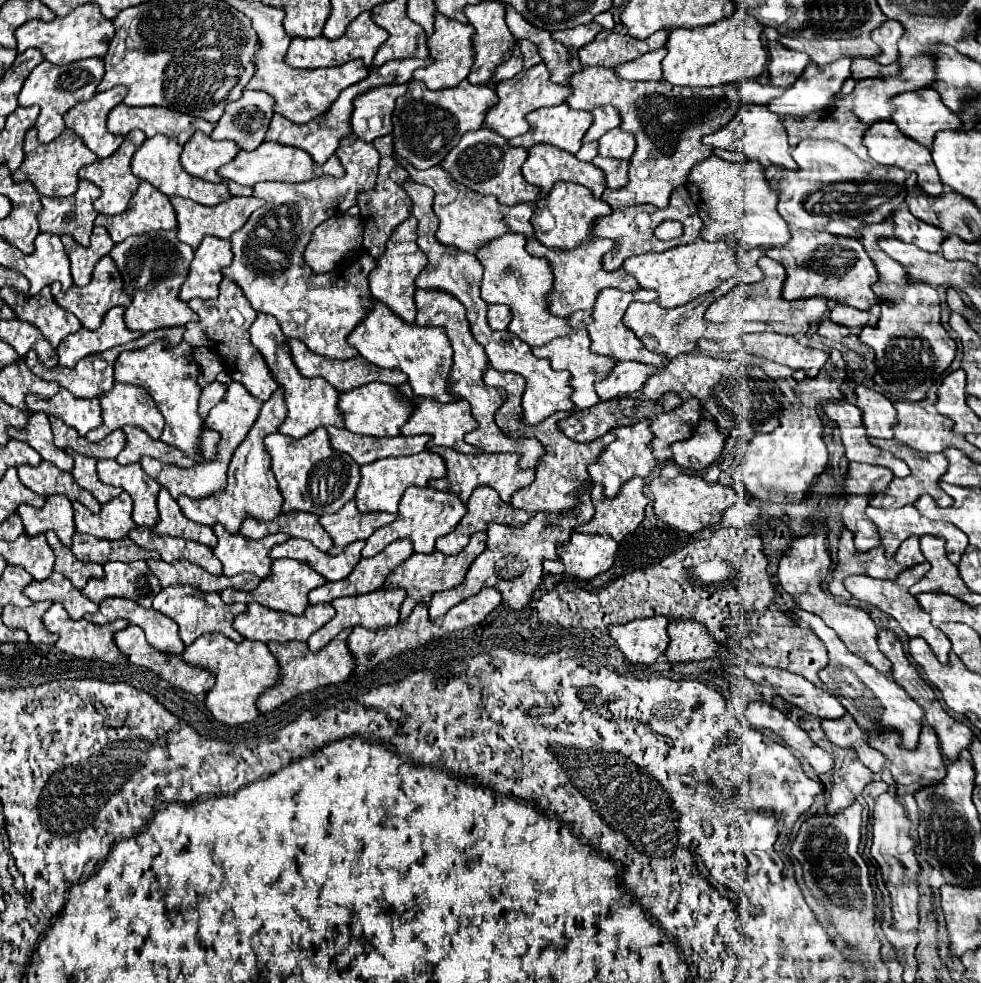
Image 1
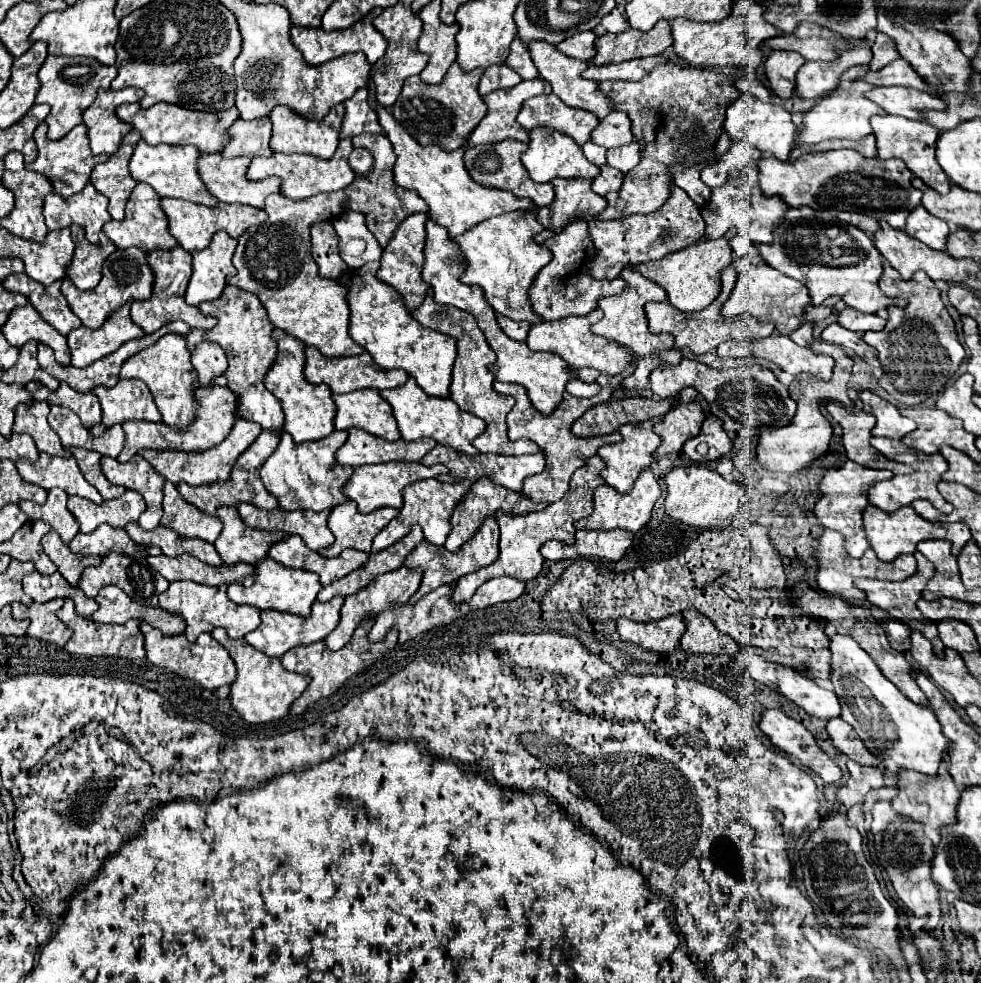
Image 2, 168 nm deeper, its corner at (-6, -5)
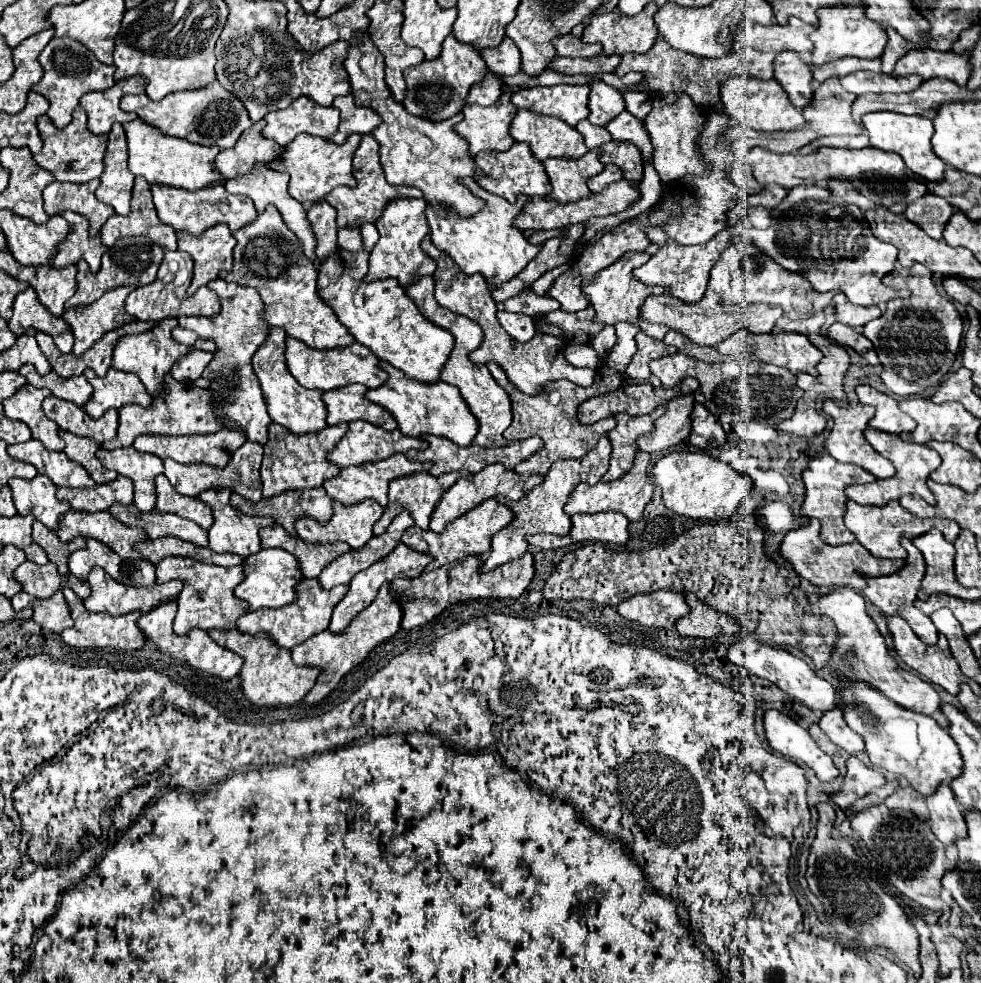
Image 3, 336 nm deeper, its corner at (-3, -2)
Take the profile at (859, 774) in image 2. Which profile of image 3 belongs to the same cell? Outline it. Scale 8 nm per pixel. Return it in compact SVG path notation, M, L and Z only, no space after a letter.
M850 757L846 767L848 767L848 773L842 781L842 787L838 793L832 795L832 801L840 809L848 809L856 799L868 795L872 789L882 787L886 783L884 775L878 769L866 767L858 757Z

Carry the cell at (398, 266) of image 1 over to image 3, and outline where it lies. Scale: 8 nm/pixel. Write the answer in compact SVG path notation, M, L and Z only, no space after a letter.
M402 199L388 203L386 211L382 213L382 219L378 219L378 233L380 239L370 251L370 271L368 271L368 281L376 279L398 279L402 287L410 287L414 281L418 281L422 275L432 275L436 269L436 263L424 255L420 249L420 241L428 233L428 223L426 223L426 201L424 199Z

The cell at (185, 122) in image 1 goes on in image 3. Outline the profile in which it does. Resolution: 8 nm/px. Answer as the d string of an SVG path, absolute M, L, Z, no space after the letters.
M218 81L204 91L170 93L160 101L150 101L146 95L126 95L120 101L122 111L134 111L138 119L156 127L164 135L186 139L198 145L218 145L220 149L234 147L238 135L250 127L248 111L230 91L226 91Z

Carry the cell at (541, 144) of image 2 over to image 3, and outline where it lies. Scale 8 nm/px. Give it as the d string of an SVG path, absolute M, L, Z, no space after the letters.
M518 111L512 121L510 135L518 143L528 143L538 161L546 159L580 159L588 153L582 135L554 117L536 115L532 111Z

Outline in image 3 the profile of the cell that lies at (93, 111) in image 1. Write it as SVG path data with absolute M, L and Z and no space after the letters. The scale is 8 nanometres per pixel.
M130 77L124 81L118 81L114 87L102 91L102 93L86 93L80 99L82 109L88 113L88 129L94 135L108 135L110 127L114 123L128 123L134 121L134 113L126 113L120 109L120 99L124 95L144 93L146 79Z

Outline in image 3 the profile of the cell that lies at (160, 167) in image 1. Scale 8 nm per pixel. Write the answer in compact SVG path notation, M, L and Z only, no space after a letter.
M140 119L126 123L124 131L128 137L128 169L132 175L144 177L150 185L168 185L186 191L198 191L222 179L220 171L214 167L214 157L220 153L220 149L214 145L204 147L204 145L162 135L158 129L146 125Z

